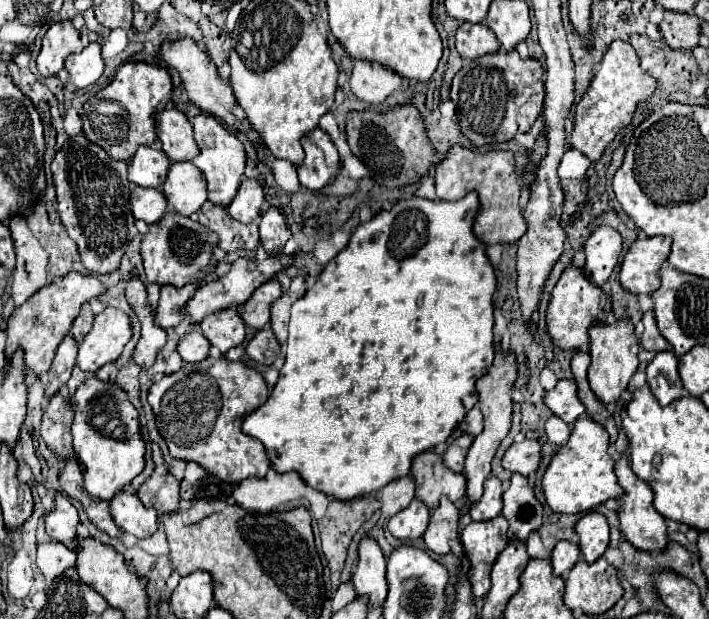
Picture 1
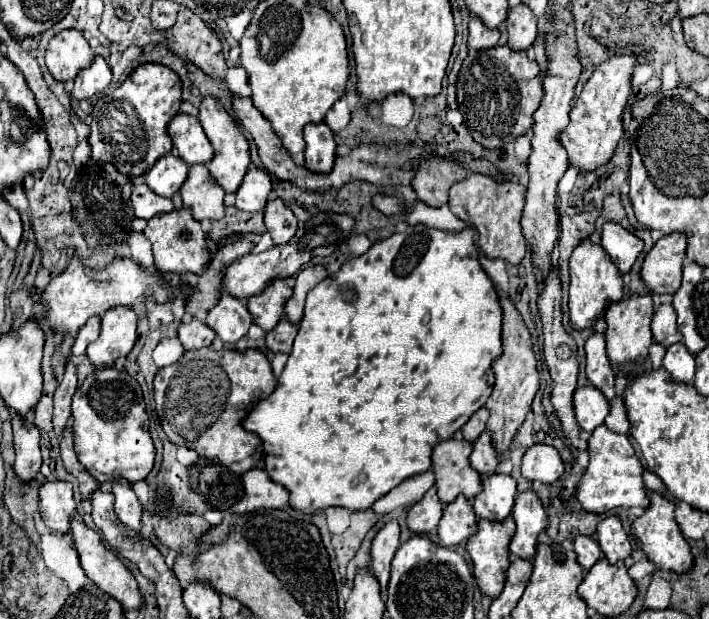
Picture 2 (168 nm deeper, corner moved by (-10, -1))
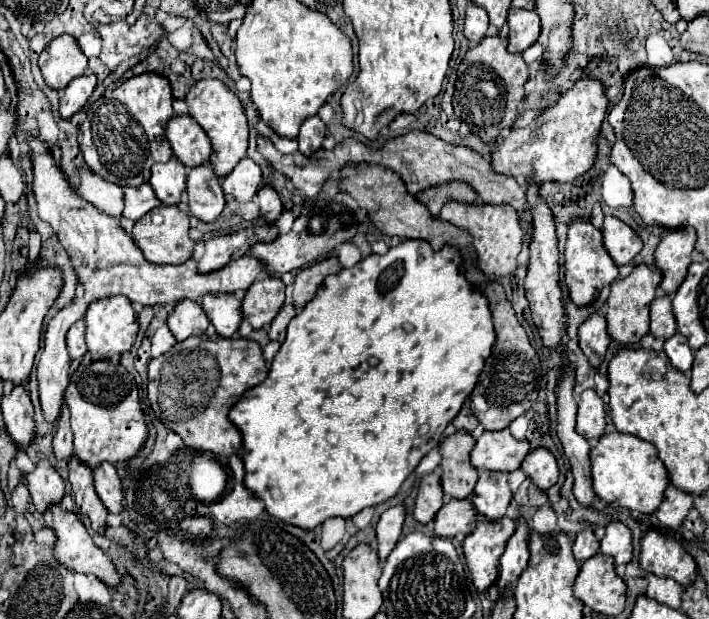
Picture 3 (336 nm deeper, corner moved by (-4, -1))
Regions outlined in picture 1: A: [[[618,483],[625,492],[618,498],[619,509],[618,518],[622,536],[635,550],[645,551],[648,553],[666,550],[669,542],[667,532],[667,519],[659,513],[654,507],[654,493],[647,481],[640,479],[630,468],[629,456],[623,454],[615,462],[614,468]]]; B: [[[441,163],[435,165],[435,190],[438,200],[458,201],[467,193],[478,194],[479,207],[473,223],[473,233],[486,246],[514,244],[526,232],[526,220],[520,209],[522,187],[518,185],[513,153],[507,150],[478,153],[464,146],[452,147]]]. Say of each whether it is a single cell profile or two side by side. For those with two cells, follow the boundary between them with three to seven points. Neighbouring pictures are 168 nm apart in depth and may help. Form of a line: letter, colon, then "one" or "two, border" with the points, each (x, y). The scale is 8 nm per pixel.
A: one
B: one

